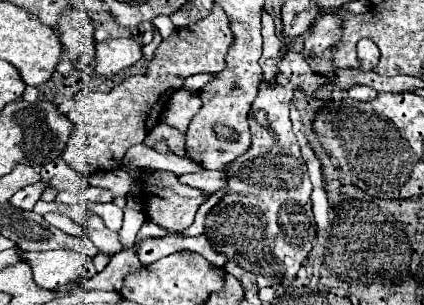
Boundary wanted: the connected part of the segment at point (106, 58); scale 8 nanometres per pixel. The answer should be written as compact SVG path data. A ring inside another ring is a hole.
M111 39L97 43L95 71L101 75L115 75L143 59L141 43L133 39Z

